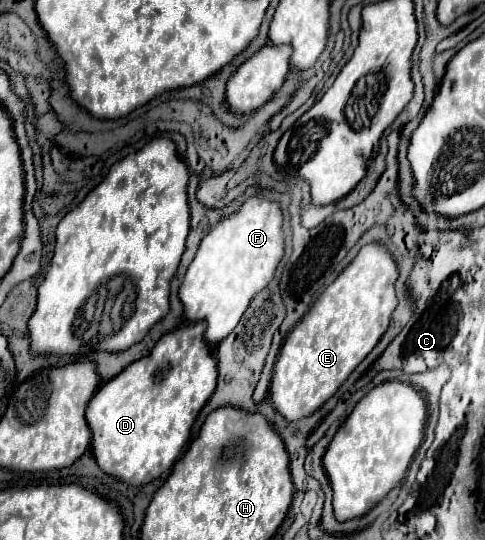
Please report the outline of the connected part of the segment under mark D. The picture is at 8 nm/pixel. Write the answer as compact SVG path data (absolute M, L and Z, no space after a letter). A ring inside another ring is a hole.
M196 321L166 333L152 349L152 355L134 361L96 391L86 409L86 421L92 431L94 459L104 473L130 485L146 485L172 469L190 437L196 415L216 389L216 361L204 339L204 329L206 323Z

